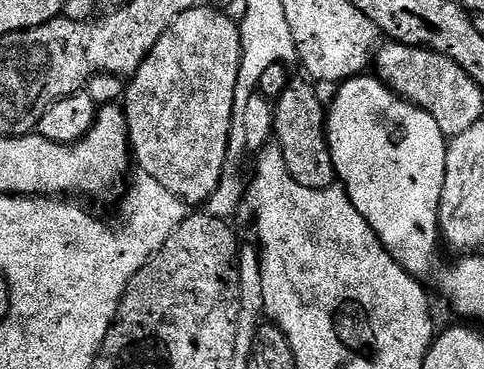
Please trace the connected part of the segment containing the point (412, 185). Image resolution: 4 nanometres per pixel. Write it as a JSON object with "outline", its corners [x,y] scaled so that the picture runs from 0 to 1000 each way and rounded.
{"outline":[[[746,203],[725,209],[723,217],[709,222],[692,244],[694,266],[674,306],[674,336],[678,341],[678,396],[686,439],[694,455],[694,474],[700,499],[715,515],[727,556],[756,593],[756,604],[777,629],[777,645],[793,664],[798,683],[831,721],[837,734],[849,740],[862,756],[878,756],[901,729],[901,683],[913,675],[913,645],[909,640],[909,542],[913,539],[913,507],[921,496],[921,420],[926,417],[926,382],[909,336],[897,322],[897,312],[882,306],[872,290],[851,282],[849,274],[837,274],[824,263],[814,244],[804,241],[783,206]]]}

